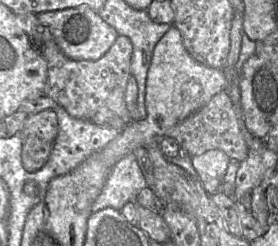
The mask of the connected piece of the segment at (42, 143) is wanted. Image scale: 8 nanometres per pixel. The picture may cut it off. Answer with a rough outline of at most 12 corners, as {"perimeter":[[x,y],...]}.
{"perimeter":[[57,114],[27,115],[22,164],[35,172],[49,158],[58,134]]}

